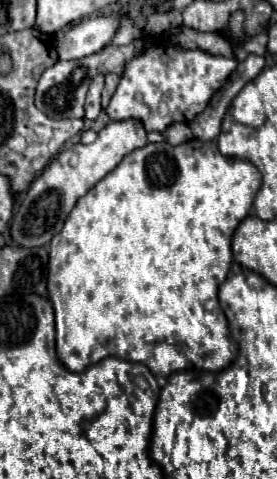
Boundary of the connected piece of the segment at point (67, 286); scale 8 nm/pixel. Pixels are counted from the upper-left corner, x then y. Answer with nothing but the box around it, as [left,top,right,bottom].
[47,140,261,376]

